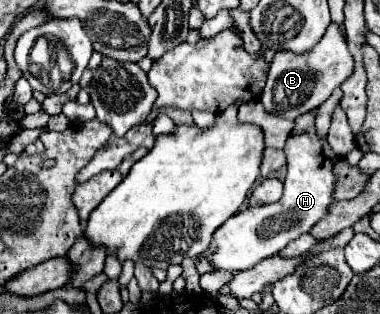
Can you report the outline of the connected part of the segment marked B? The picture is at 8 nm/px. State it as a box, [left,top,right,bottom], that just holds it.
[260,23,354,121]

